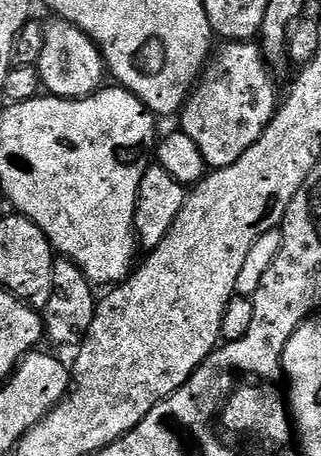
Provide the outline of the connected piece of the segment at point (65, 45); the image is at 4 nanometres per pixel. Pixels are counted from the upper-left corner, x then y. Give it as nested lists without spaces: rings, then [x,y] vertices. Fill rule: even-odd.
[[[54,17],[51,20],[46,23],[44,49],[40,49],[40,61],[36,64],[43,88],[59,99],[86,99],[96,94],[103,86],[102,78],[108,75],[98,46],[67,19]]]

